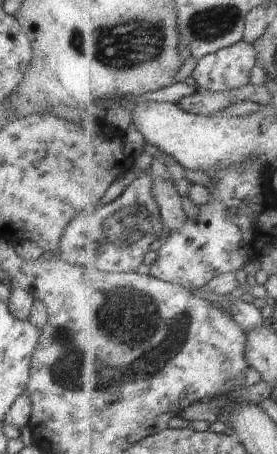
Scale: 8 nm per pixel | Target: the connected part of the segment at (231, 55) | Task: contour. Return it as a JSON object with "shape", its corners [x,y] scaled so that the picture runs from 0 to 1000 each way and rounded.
{"shape":[[[877,88],[841,101],[762,117],[711,134],[690,167],[711,181],[715,194],[747,200],[805,205],[841,196],[877,194],[903,183],[917,150],[935,145],[928,137],[931,110],[892,90]]]}

